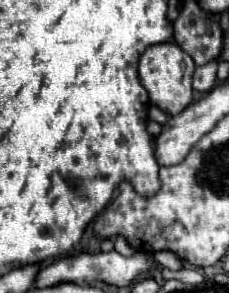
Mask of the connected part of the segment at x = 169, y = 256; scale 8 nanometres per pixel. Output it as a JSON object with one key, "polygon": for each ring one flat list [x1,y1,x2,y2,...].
{"polygon":[[162,250,162,252,156,252,154,258,156,258,162,266,166,266,166,268,170,268,170,270,182,270,182,268,184,268,184,266,182,266,182,260,180,260,174,252]]}

